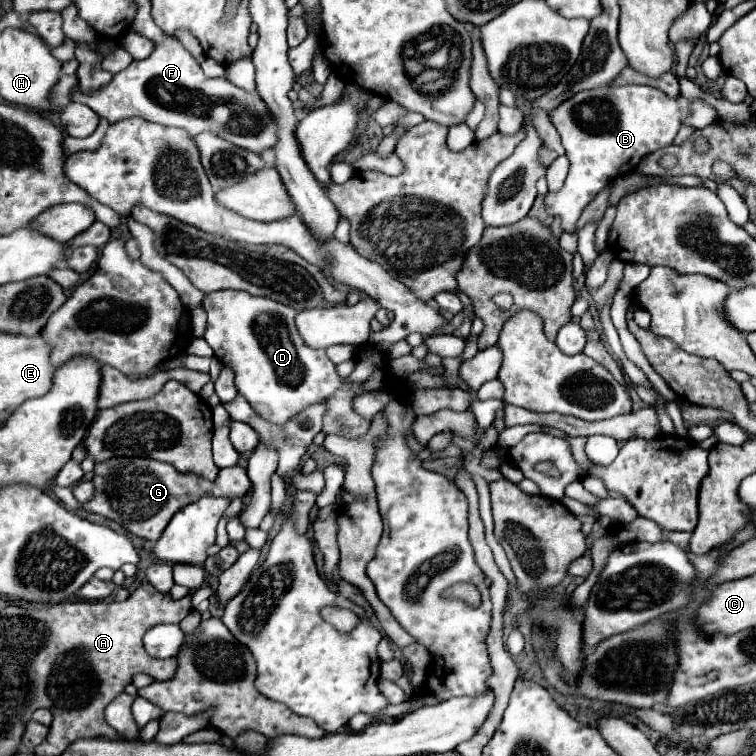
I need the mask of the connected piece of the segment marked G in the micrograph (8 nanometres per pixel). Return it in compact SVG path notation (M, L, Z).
M111 458L109 462L95 464L95 498L85 504L85 510L115 520L131 534L145 540L159 540L165 526L177 510L185 504L199 500L201 496L227 496L241 498L249 492L251 480L243 466L231 466L219 470L215 482L197 478L195 474L181 474L173 466L153 462L149 458Z

